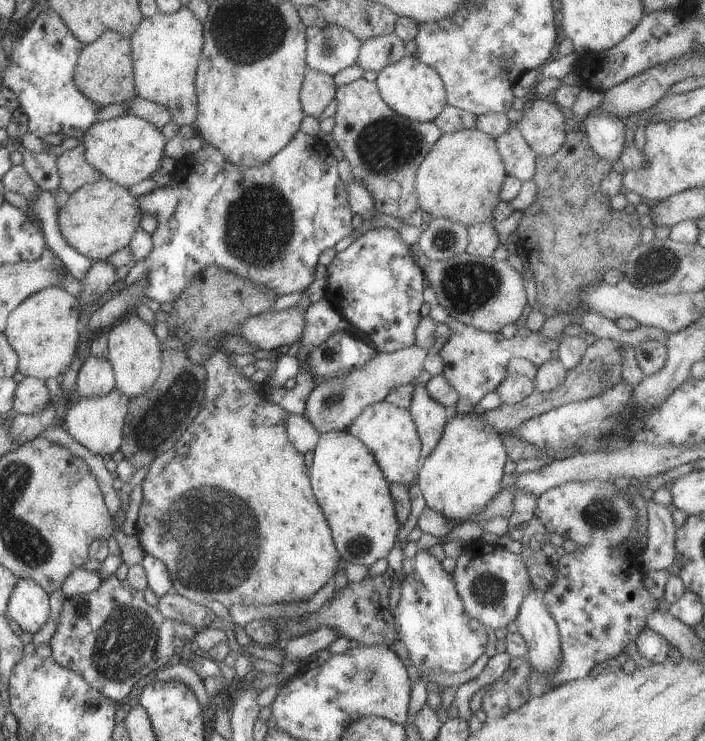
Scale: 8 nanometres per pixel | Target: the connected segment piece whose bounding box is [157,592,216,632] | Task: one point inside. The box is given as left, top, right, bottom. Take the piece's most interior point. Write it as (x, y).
(172, 606)

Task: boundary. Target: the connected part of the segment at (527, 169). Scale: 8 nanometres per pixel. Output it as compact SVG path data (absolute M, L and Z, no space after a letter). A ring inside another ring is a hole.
M514 123L505 134L495 139L495 144L507 175L522 182L534 177L537 154L526 143Z

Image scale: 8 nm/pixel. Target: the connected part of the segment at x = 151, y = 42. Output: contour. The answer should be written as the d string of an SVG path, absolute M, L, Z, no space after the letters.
M188 7L165 14L144 17L131 37L134 87L137 97L168 108L179 127L197 120L195 75L204 47L203 24Z

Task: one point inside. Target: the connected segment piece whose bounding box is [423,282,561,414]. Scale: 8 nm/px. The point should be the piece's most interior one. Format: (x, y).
(475, 362)

